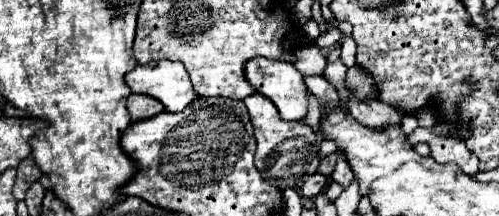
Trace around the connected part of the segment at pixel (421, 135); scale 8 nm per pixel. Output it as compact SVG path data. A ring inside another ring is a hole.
M419 128L413 134L409 134L407 138L409 138L409 144L427 142L431 148L431 156L439 164L455 162L467 176L475 176L479 172L475 154L471 154L467 150L467 146L461 138L435 138L435 134L431 134L431 128Z

